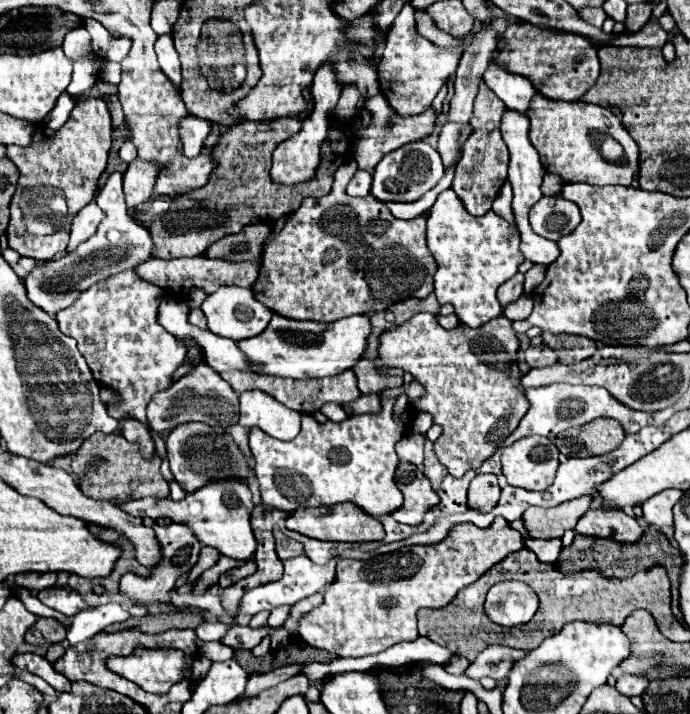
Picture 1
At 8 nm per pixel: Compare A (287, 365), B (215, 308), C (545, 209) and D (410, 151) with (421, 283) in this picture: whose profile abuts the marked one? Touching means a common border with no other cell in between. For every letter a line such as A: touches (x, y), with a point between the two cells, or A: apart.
A: touches (316, 320)
B: touches (261, 302)
C: apart
D: touches (377, 198)

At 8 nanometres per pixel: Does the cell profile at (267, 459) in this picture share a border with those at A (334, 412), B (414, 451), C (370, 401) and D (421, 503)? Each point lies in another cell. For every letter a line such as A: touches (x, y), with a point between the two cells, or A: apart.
A: touches (338, 421)
B: touches (397, 443)
C: touches (368, 413)
D: touches (397, 488)

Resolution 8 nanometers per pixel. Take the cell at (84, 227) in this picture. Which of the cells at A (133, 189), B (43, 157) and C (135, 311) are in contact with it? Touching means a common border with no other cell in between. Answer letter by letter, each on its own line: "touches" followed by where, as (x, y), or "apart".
A: apart
B: touches (85, 205)
C: apart

